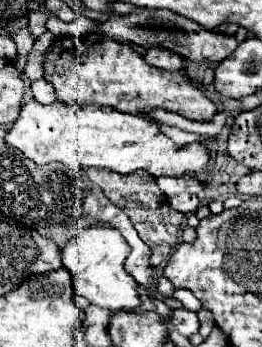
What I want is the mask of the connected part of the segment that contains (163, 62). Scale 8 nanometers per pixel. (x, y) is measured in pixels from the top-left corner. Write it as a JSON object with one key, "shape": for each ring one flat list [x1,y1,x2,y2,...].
{"shape":[[149,48,145,54,145,62,163,70,179,70,183,68,183,58,165,48]]}

